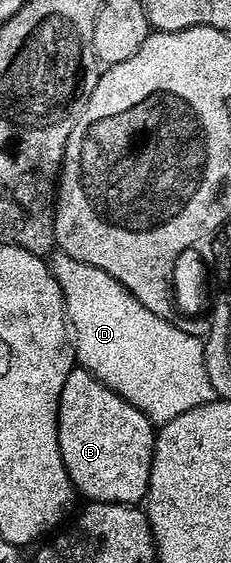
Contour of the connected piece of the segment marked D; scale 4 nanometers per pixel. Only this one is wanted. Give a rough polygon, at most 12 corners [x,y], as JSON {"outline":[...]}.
{"outline":[[60,249],[77,363],[154,425],[215,398],[205,345]]}

